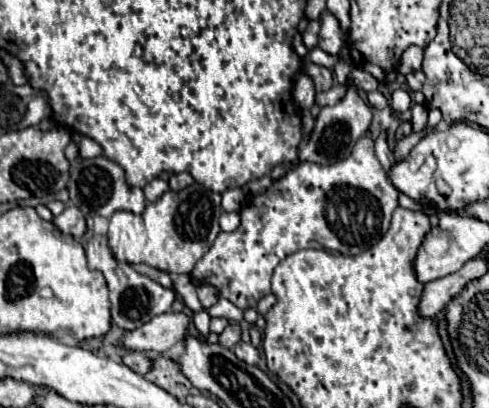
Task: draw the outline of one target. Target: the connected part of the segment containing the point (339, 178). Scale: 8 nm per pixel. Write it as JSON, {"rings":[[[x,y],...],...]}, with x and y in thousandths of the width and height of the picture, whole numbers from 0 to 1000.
{"rings":[[[738,333],[738,338],[730,343],[730,353],[722,358],[718,377],[714,377],[706,392],[693,392],[693,397],[681,397],[681,402],[669,402],[669,407],[644,402],[644,397],[616,397],[607,412],[591,417],[579,436],[562,441],[562,446],[554,451],[550,466],[542,466],[542,471],[530,475],[530,480],[509,485],[509,490],[501,495],[501,505],[493,510],[493,520],[489,520],[489,525],[493,525],[493,554],[489,554],[481,569],[448,569],[448,578],[444,578],[444,588],[436,593],[431,613],[403,642],[403,652],[395,657],[391,676],[395,676],[407,696],[431,696],[431,701],[440,701],[440,706],[448,711],[448,725],[472,735],[472,740],[476,740],[481,750],[489,750],[493,760],[513,755],[513,750],[521,750],[542,721],[554,716],[554,676],[558,676],[558,662],[562,662],[566,647],[571,647],[575,637],[583,637],[591,623],[599,623],[599,618],[607,618],[607,613],[620,613],[620,608],[661,608],[661,613],[693,618],[693,623],[706,623],[706,627],[738,623],[738,618],[746,618],[751,608],[759,608],[763,598],[771,598],[771,593],[787,578],[787,569],[796,564],[796,549],[800,549],[800,529],[804,529],[804,520],[812,515],[812,505],[816,505],[816,466],[796,446],[796,436],[791,436],[783,407],[775,402],[775,392],[771,392],[771,382],[767,382],[763,343],[759,343],[755,333]]]}

